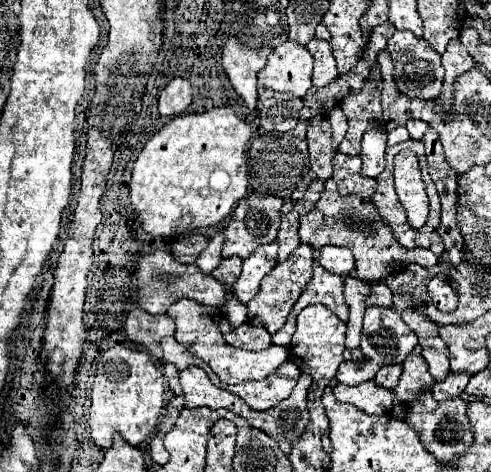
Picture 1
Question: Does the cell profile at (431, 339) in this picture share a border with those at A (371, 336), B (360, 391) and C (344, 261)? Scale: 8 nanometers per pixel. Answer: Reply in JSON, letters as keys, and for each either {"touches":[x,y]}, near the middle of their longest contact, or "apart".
{"A":{"touches":[408,324]},"B":"apart","C":"apart"}

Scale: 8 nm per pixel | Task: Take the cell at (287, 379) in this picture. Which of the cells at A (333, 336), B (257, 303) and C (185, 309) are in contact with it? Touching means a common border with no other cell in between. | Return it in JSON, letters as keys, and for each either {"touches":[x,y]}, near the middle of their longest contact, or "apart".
{"A":{"touches":[296,364]},"B":"apart","C":{"touches":[255,379]}}

